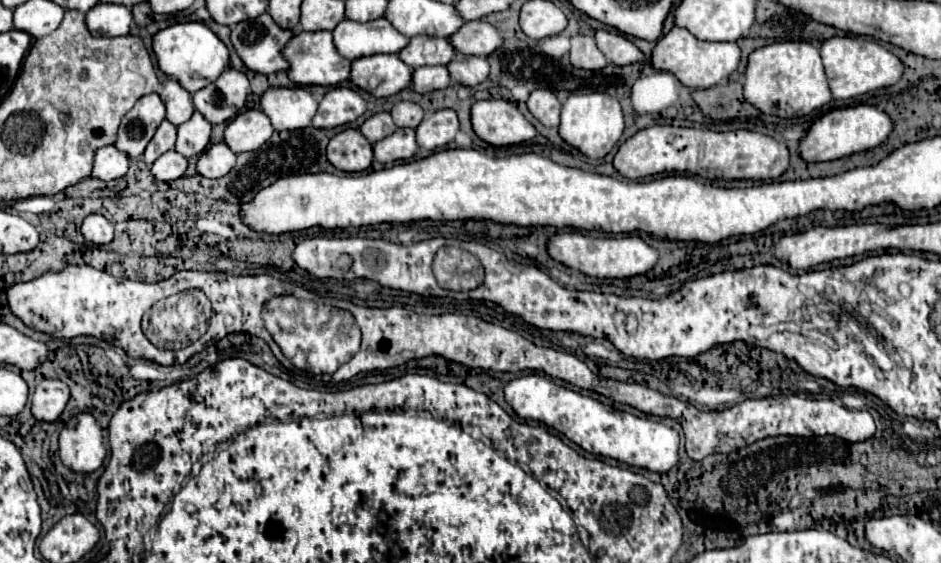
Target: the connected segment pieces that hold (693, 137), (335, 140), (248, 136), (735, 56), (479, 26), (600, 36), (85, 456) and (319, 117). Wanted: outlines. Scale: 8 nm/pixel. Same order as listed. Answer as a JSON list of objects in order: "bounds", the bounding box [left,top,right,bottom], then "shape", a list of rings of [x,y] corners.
[{"bounds":[614,125,790,179],"shape":[[[652,125],[626,143],[620,145],[614,167],[620,175],[628,179],[650,177],[658,173],[686,171],[708,179],[778,179],[790,167],[790,151],[784,143],[774,137],[756,133],[756,131],[710,131],[694,127],[674,127],[674,125]]]},{"bounds":[326,129,374,171],"shape":[[[344,129],[334,135],[326,149],[328,161],[340,171],[364,171],[370,167],[374,155],[370,141],[358,129]]]},{"bounds":[224,109,274,153],"shape":[[[250,109],[246,113],[240,113],[236,119],[228,123],[224,141],[234,153],[244,153],[262,147],[272,133],[274,129],[270,119],[262,111]]]},{"bounds":[652,27,742,89],"shape":[[[674,27],[670,33],[662,35],[662,39],[658,39],[654,53],[652,53],[652,65],[654,65],[654,69],[674,73],[686,87],[708,89],[712,85],[720,83],[720,79],[730,77],[738,69],[740,57],[742,57],[742,51],[740,51],[738,43],[700,41],[690,31],[686,31],[682,27]]]},{"bounds":[450,21,502,57],"shape":[[[470,21],[460,31],[450,35],[450,43],[464,55],[488,57],[502,47],[502,33],[486,21]]]},{"bounds":[596,31,644,65],"shape":[[[596,31],[596,43],[606,59],[614,65],[632,65],[644,61],[644,53],[624,35],[610,31]]]},{"bounds":[60,413,106,473],"shape":[[[90,413],[74,415],[60,431],[60,459],[76,473],[96,471],[106,457],[102,429]]]},{"bounds":[312,87,366,129],"shape":[[[334,87],[320,101],[312,125],[320,129],[332,129],[352,123],[364,113],[366,113],[366,101],[358,91],[350,87]]]}]

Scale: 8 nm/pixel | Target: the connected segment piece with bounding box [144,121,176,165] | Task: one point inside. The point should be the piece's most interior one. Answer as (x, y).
(165, 137)

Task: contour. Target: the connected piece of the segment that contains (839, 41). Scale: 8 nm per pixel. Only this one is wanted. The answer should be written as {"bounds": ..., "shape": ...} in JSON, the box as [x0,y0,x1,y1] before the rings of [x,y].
{"bounds":[820,37,904,99],"shape":[[[832,37],[822,43],[820,55],[834,99],[850,99],[874,89],[890,87],[898,83],[904,73],[904,63],[894,53],[884,49],[880,43],[862,37]]]}

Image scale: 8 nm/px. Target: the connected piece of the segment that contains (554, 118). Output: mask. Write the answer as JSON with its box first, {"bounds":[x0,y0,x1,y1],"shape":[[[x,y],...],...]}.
{"bounds":[528,89,562,127],"shape":[[[536,89],[530,93],[528,99],[530,113],[546,127],[558,127],[560,125],[560,109],[562,103],[550,89]]]}

